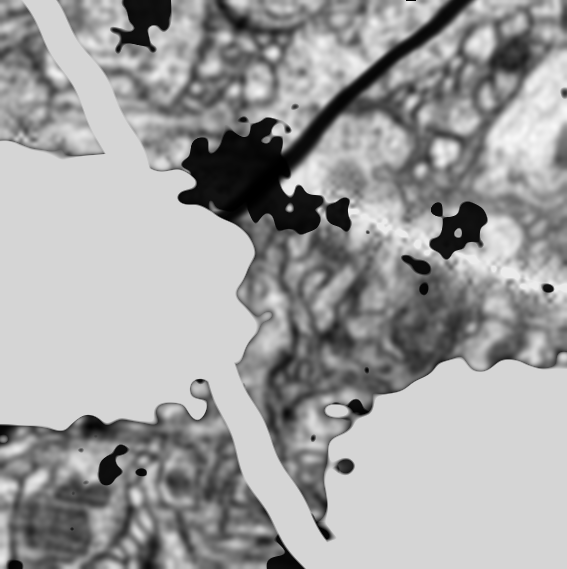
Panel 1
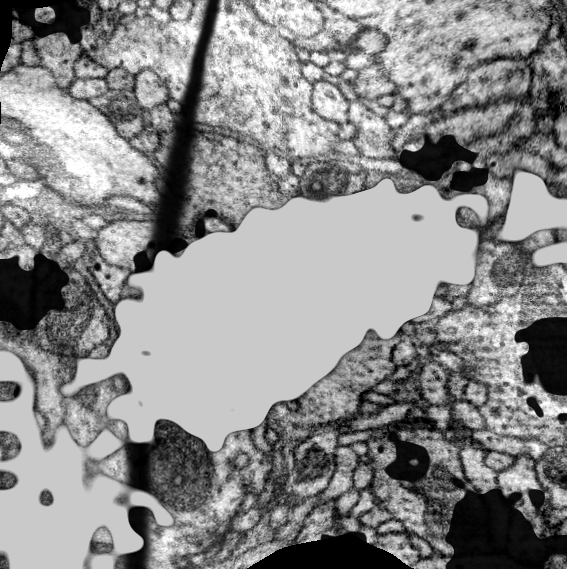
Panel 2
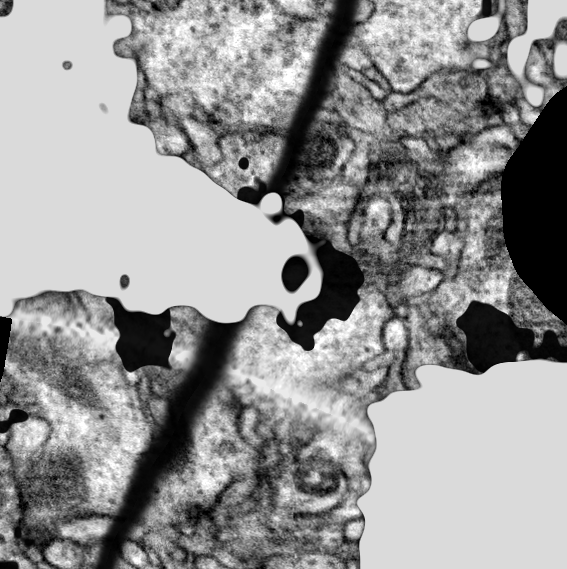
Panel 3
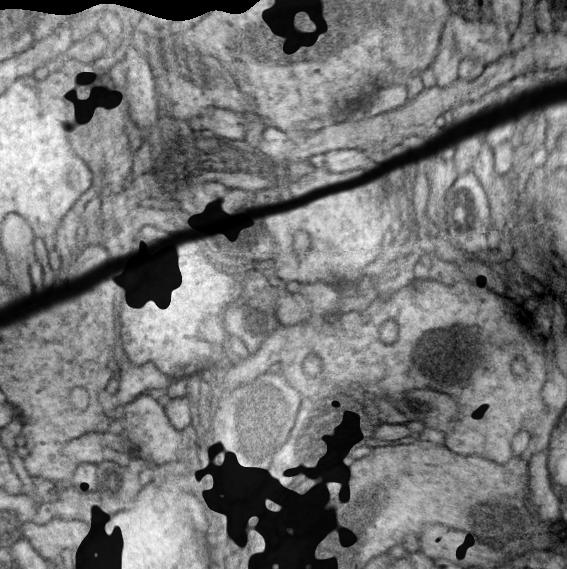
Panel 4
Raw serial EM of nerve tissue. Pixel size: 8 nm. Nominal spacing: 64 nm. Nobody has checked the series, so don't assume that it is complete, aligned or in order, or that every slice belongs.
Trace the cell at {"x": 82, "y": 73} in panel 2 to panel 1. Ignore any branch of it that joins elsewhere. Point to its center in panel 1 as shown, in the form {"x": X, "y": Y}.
{"x": 552, "y": 10}

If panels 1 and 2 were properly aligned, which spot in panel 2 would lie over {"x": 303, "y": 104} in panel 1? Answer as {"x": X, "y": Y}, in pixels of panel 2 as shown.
{"x": 287, "y": 111}

